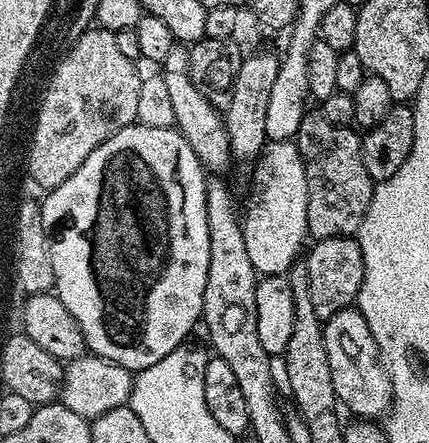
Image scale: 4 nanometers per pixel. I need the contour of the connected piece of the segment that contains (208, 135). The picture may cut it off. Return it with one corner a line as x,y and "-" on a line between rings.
177,44
169,50
169,56
161,64
161,73
169,91
169,97
175,109
175,126
183,139
193,148
200,162
212,175
219,176
233,159
229,148
229,136
223,126
223,114
214,106
200,104
201,99
193,80
189,76
189,49
186,45

